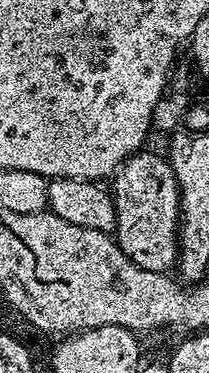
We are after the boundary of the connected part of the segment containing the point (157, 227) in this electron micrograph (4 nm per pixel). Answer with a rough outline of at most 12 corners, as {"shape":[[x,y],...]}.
{"shape":[[165,154],[114,172],[120,249],[140,269],[178,261],[182,210]]}

